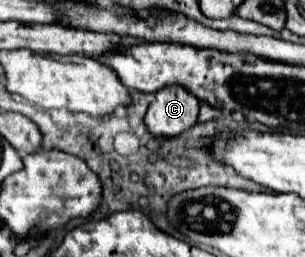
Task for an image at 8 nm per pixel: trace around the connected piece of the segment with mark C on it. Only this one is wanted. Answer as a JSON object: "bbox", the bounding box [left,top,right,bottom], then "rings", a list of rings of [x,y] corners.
{"bbox":[144,86,200,136],"rings":[[[166,86],[154,96],[144,118],[154,136],[178,136],[196,124],[200,102],[184,86]]]}

